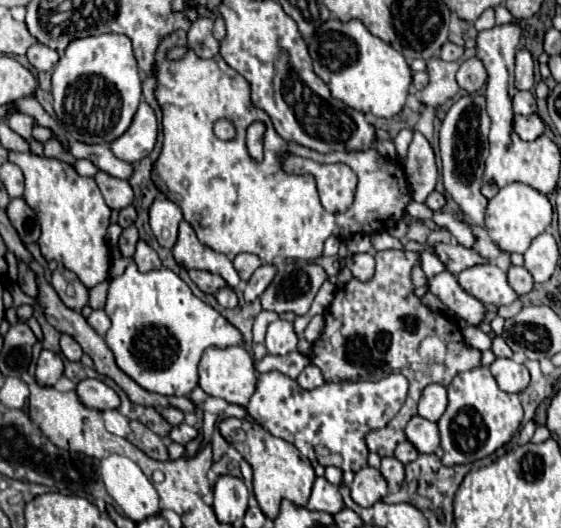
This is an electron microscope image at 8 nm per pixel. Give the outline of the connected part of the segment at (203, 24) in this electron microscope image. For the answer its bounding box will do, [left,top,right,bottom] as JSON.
[188,16,218,58]

